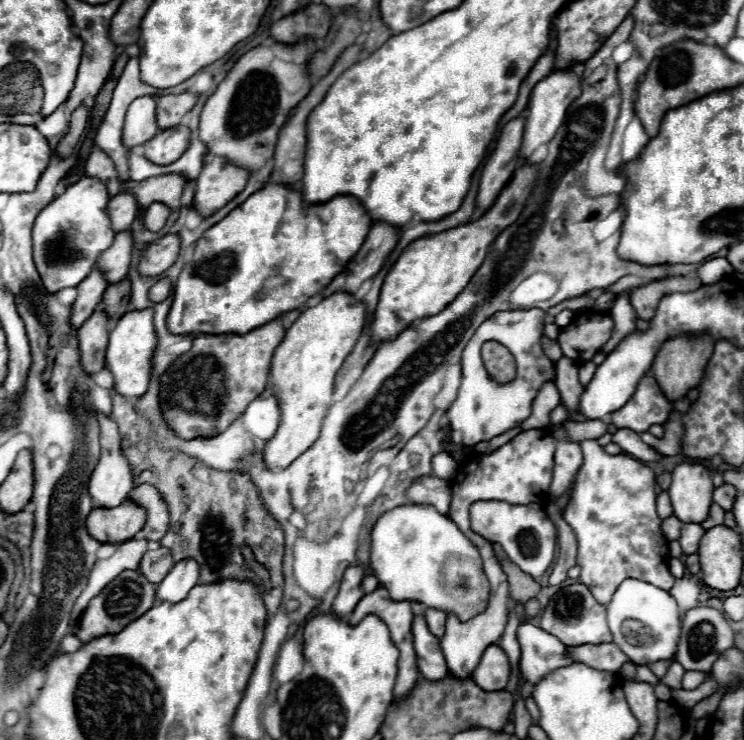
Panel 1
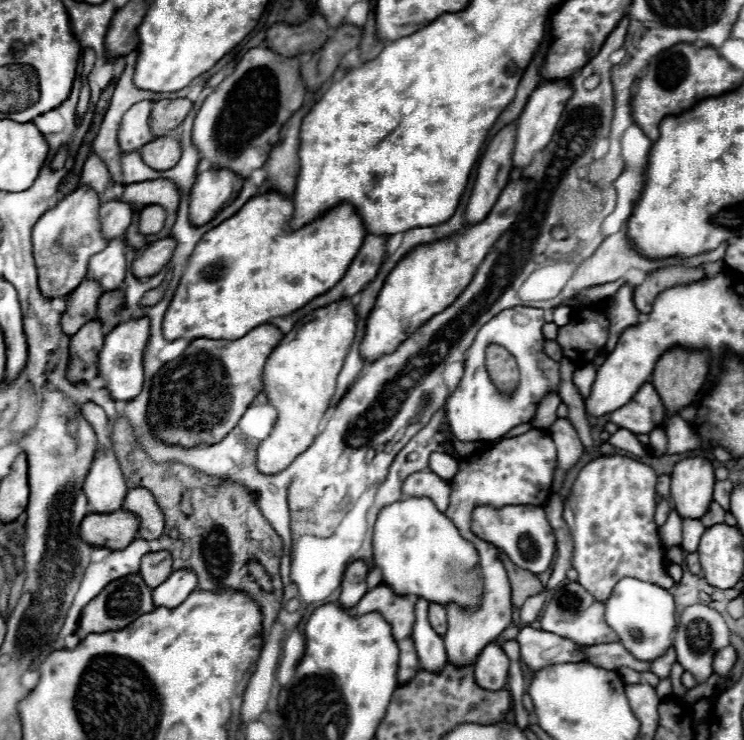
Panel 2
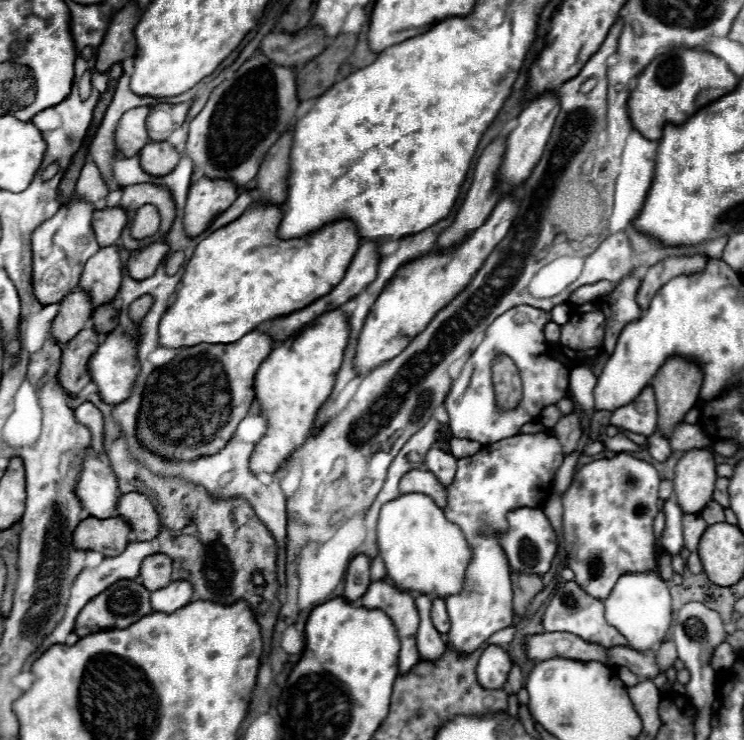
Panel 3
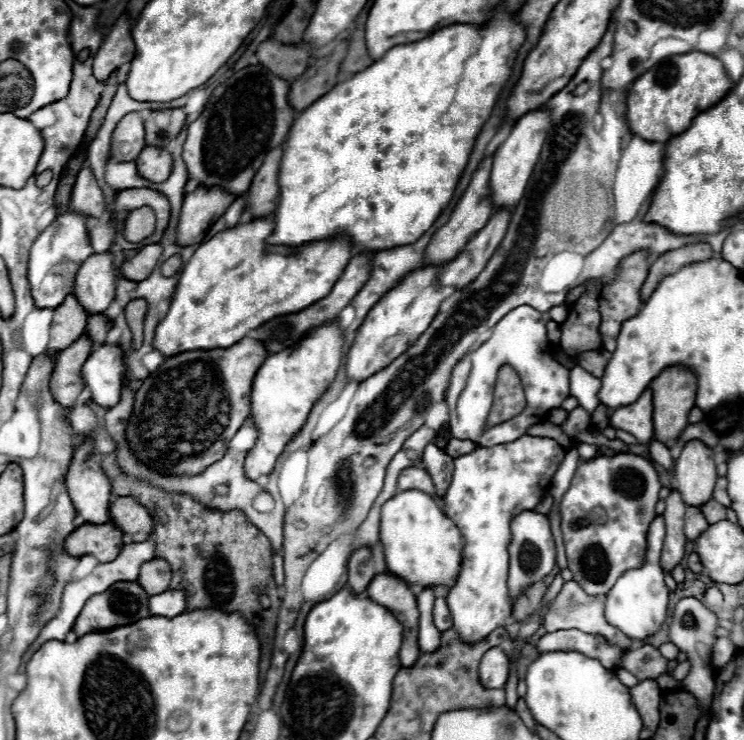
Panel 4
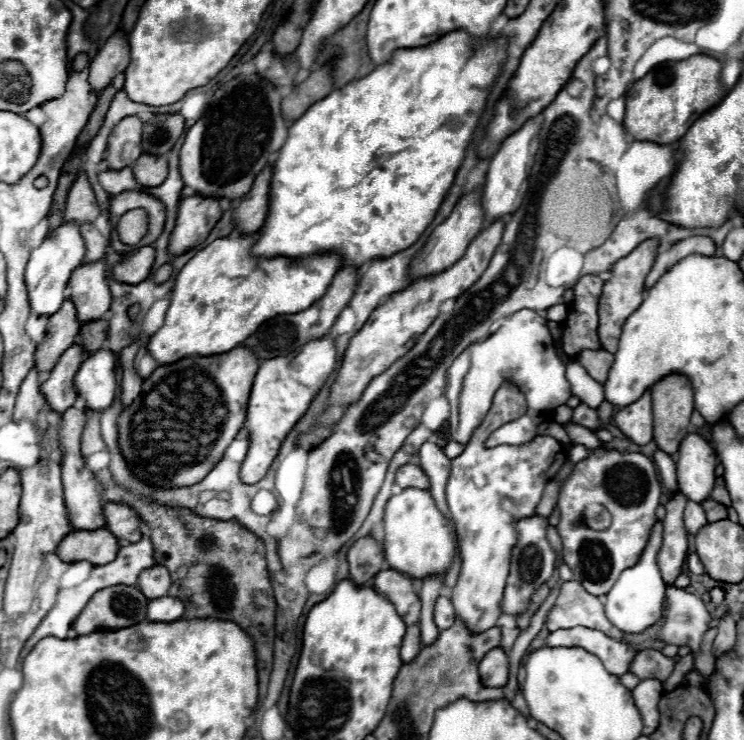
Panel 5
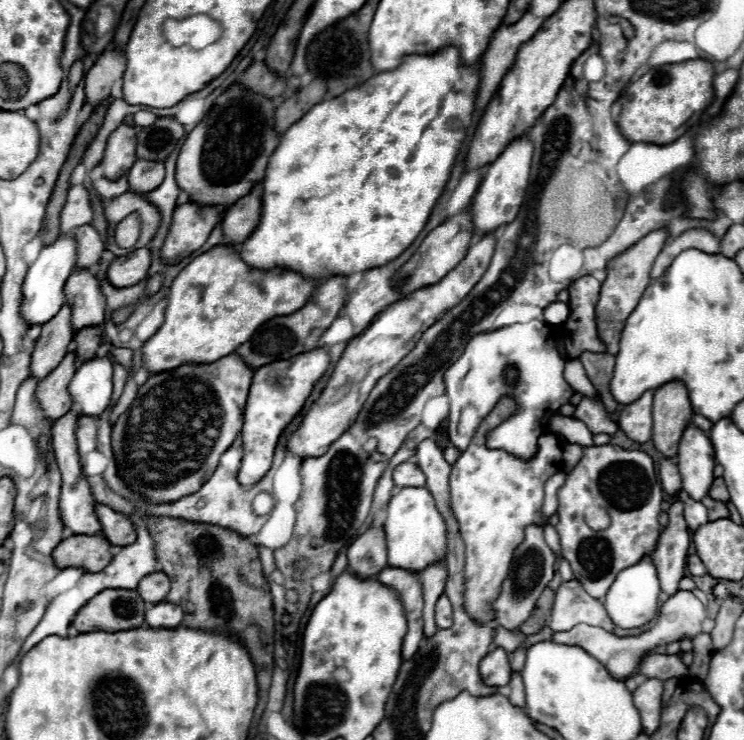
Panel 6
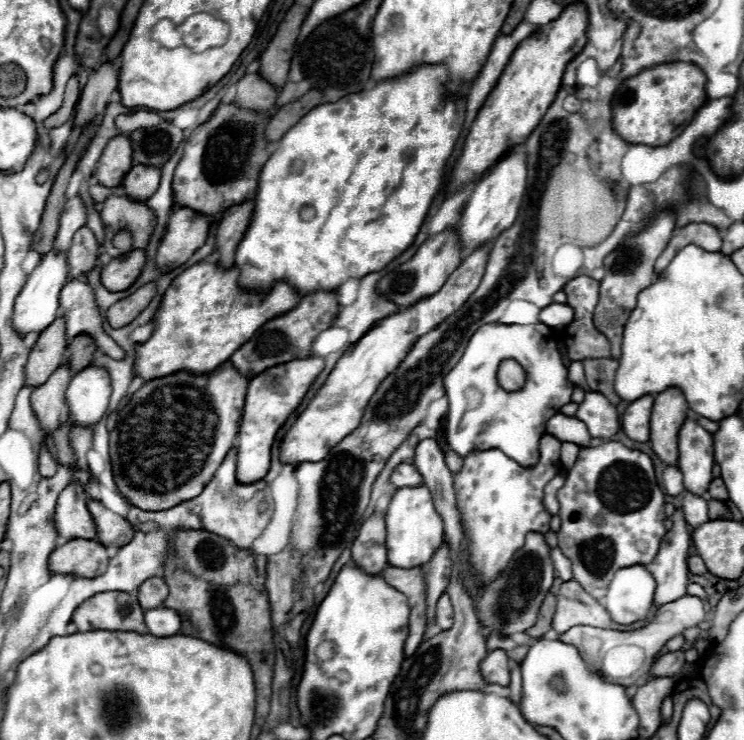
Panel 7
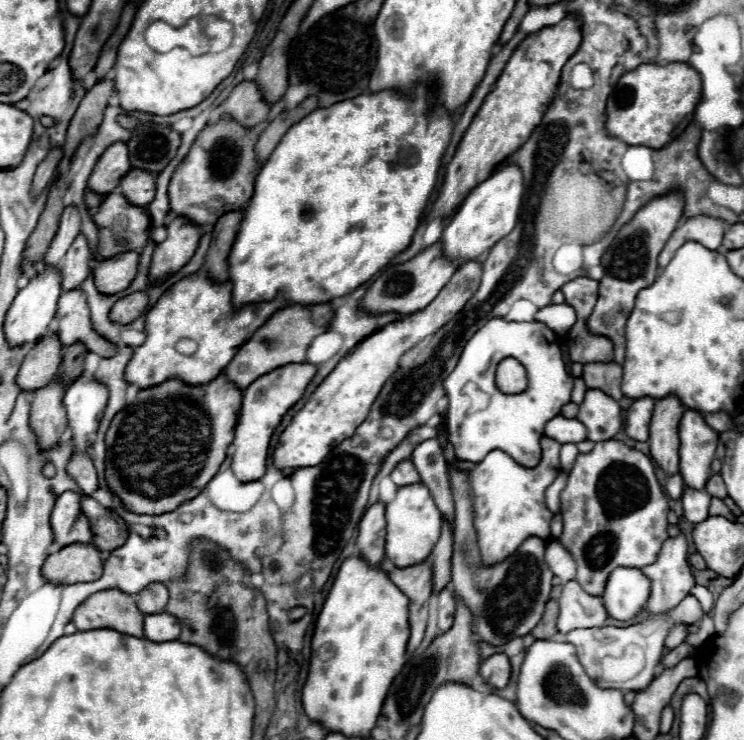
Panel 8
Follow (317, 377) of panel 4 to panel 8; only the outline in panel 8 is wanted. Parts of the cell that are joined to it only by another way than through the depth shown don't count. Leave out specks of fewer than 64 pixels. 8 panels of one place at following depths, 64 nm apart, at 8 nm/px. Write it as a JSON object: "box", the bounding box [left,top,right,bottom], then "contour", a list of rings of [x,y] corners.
{"box":[230,364,316,482],"contour":[[[286,364],[282,368],[272,370],[270,374],[260,376],[242,392],[242,408],[238,416],[238,426],[234,430],[234,442],[230,446],[230,456],[232,456],[230,468],[240,482],[252,482],[264,476],[270,438],[276,426],[280,424],[282,416],[290,410],[290,406],[294,406],[302,398],[314,374],[316,374],[316,366],[312,364]]]}

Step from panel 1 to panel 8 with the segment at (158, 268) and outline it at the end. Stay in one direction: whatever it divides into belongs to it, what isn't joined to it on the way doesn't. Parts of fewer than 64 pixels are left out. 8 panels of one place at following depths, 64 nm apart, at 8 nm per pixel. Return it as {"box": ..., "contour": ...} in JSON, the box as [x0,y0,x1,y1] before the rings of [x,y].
{"box":[92,252,138,294],"contour":[[[122,252],[94,266],[92,276],[98,292],[116,294],[126,290],[138,272],[138,260],[136,252]]]}

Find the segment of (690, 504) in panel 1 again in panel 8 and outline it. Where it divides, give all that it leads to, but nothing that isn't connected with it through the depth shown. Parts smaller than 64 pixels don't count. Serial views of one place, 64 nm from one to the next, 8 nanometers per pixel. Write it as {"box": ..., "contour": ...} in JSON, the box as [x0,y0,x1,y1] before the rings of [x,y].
{"box":[678,408,718,490],"contour":[[[686,408],[678,424],[678,434],[682,480],[686,486],[702,490],[712,474],[710,464],[718,446],[718,432],[704,422],[698,410]]]}

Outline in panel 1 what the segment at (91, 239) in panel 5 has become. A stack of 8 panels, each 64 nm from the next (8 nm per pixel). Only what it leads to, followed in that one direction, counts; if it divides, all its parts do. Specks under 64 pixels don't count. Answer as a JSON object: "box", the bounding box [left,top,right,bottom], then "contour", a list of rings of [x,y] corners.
{"box":[106,194,138,232],"contour":[[[116,194],[114,198],[110,198],[108,206],[106,206],[106,212],[110,216],[110,224],[112,224],[112,230],[114,232],[122,232],[126,228],[130,228],[132,220],[136,218],[138,214],[138,202],[132,194]]]}

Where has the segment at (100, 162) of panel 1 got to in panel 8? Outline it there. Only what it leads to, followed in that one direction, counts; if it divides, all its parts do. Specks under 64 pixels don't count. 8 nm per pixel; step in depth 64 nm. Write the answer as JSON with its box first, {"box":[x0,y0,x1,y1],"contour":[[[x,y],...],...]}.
{"box":[44,206,80,266],"contour":[[[66,206],[64,212],[62,212],[62,218],[60,218],[58,232],[52,238],[48,252],[44,254],[44,264],[46,266],[56,266],[64,258],[66,250],[72,246],[72,242],[78,236],[78,232],[80,232],[78,210],[74,206]]]}

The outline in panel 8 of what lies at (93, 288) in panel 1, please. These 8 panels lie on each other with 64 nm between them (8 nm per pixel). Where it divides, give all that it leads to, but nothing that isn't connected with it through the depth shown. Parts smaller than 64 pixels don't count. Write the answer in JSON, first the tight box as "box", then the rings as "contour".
{"box":[18,336,62,392],"contour":[[[58,336],[40,340],[24,358],[18,370],[18,386],[22,392],[34,392],[54,380],[62,364],[62,344]]]}

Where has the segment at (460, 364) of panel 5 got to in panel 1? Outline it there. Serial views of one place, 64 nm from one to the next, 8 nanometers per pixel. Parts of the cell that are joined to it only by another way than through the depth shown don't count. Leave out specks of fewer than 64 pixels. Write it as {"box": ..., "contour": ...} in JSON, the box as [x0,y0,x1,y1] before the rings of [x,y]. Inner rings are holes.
{"box":[446,308,556,446],"contour":[[[530,308],[530,310],[496,312],[486,322],[482,322],[482,326],[478,326],[478,330],[474,332],[474,338],[466,344],[466,350],[462,352],[462,360],[460,360],[462,382],[458,388],[458,396],[446,410],[450,428],[462,432],[462,444],[474,446],[482,440],[490,440],[522,424],[530,416],[532,402],[538,390],[542,388],[542,384],[554,382],[556,378],[554,362],[544,356],[542,346],[540,346],[542,330],[546,323],[554,323],[554,318],[540,308]],[[490,340],[506,346],[516,360],[516,380],[512,380],[510,384],[494,382],[484,368],[482,344]]]}

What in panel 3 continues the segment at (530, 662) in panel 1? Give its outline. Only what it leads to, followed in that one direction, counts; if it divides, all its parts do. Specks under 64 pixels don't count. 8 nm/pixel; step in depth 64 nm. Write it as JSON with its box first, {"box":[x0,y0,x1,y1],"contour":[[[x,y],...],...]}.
{"box":[526,632,608,664],"contour":[[[544,632],[544,634],[528,636],[526,650],[528,650],[528,658],[534,662],[556,656],[576,658],[576,660],[598,660],[602,664],[606,664],[608,660],[604,646],[586,642],[570,632]]]}

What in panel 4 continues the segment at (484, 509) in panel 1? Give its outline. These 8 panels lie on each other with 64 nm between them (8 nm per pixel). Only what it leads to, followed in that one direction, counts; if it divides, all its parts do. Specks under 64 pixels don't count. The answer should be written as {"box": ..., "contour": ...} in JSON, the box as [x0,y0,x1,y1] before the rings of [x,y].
{"box":[508,512,556,604],"contour":[[[522,512],[518,514],[512,524],[512,542],[508,546],[510,552],[510,574],[508,574],[508,594],[512,604],[516,602],[516,598],[534,582],[542,582],[554,568],[556,564],[556,546],[554,546],[554,538],[550,532],[550,522],[546,514],[538,514],[538,512]]]}

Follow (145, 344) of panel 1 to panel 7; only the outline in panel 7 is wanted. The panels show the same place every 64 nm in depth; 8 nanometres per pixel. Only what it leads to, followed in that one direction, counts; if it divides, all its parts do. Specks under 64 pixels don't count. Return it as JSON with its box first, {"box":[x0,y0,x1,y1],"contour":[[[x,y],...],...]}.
{"box":[66,366,110,426],"contour":[[[88,366],[78,372],[66,390],[68,412],[72,422],[78,426],[94,426],[108,410],[110,400],[110,378],[106,370]]]}

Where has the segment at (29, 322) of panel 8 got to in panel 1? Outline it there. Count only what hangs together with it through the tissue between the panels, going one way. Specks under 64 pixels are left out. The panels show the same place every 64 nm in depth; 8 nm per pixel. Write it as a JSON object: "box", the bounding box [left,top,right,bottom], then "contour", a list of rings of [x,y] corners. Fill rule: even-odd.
{"box":[32,178,114,294],"contour":[[[82,178],[80,182],[72,184],[62,196],[54,198],[38,214],[32,228],[32,246],[34,246],[32,254],[40,280],[50,294],[80,284],[94,268],[98,254],[112,244],[114,232],[110,230],[110,218],[106,214],[108,200],[110,198],[104,182],[96,178]],[[62,242],[76,242],[76,244],[62,244]],[[60,254],[72,254],[72,256],[60,256]]]}

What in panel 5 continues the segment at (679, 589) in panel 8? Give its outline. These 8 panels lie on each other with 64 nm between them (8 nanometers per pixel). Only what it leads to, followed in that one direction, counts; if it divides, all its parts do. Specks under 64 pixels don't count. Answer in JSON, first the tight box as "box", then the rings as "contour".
{"box":[658,492,688,586],"contour":[[[678,492],[666,504],[666,518],[664,518],[664,536],[662,546],[658,552],[658,568],[666,586],[674,584],[674,580],[682,574],[684,560],[688,556],[688,532],[684,528],[684,506],[686,498]]]}

